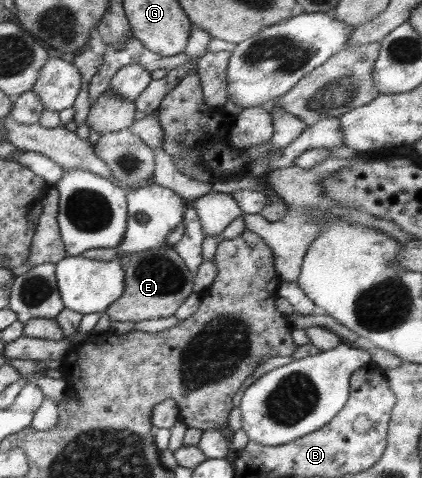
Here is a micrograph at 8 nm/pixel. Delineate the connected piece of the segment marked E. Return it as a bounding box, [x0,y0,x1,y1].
[106,245,195,322]

